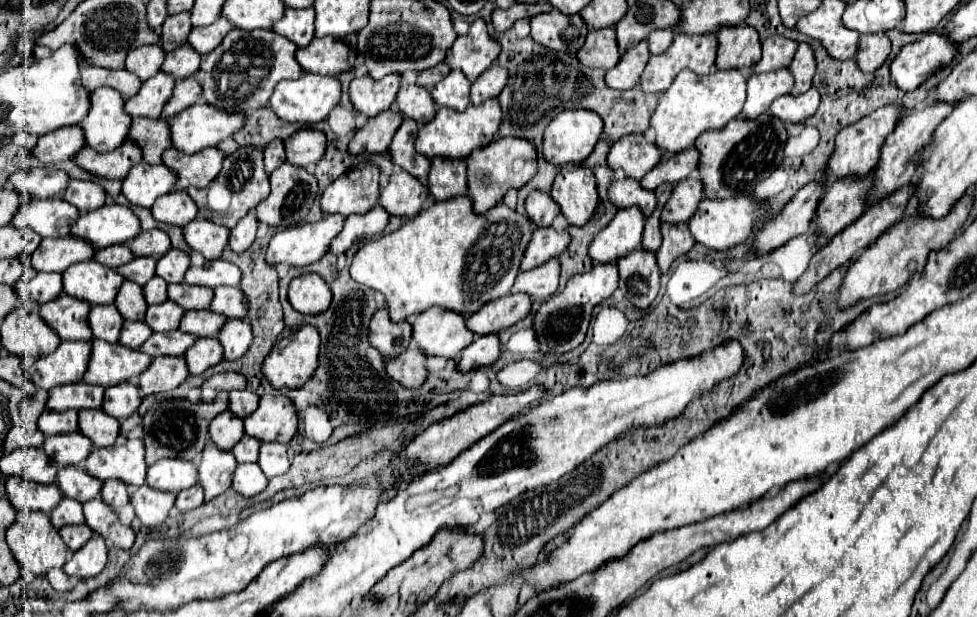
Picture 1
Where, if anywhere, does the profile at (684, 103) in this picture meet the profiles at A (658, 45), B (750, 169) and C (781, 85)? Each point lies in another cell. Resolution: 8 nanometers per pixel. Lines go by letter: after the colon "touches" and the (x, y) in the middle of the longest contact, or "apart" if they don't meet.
A: apart
B: touches (714, 129)
C: touches (745, 95)

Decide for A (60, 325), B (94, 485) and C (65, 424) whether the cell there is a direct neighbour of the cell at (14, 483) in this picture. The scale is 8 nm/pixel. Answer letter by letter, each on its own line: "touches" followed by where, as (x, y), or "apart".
A: apart
B: touches (59, 488)
C: apart

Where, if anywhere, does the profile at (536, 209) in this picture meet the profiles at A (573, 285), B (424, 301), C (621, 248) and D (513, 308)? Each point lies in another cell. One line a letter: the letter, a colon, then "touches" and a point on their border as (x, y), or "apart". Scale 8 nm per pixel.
A: apart
B: touches (531, 220)
C: apart
D: apart

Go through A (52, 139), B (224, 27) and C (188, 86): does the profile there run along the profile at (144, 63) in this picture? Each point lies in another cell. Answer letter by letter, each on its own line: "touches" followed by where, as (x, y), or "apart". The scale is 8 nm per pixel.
A: apart
B: apart
C: apart

